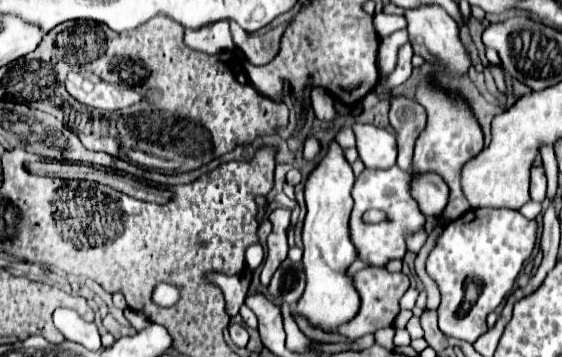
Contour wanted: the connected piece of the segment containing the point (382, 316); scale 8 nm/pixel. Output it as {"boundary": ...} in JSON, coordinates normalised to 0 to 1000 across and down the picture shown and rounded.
{"boundary":[[[653,748],[653,754],[642,754],[639,765],[632,765],[632,798],[639,810],[639,826],[646,832],[646,860],[639,866],[639,888],[632,888],[632,899],[625,899],[625,910],[617,910],[617,922],[603,922],[603,933],[617,938],[625,950],[639,950],[653,933],[667,933],[678,916],[699,910],[699,899],[710,877],[706,832],[714,832],[724,815],[728,776],[717,759],[692,765],[685,748]]]}

